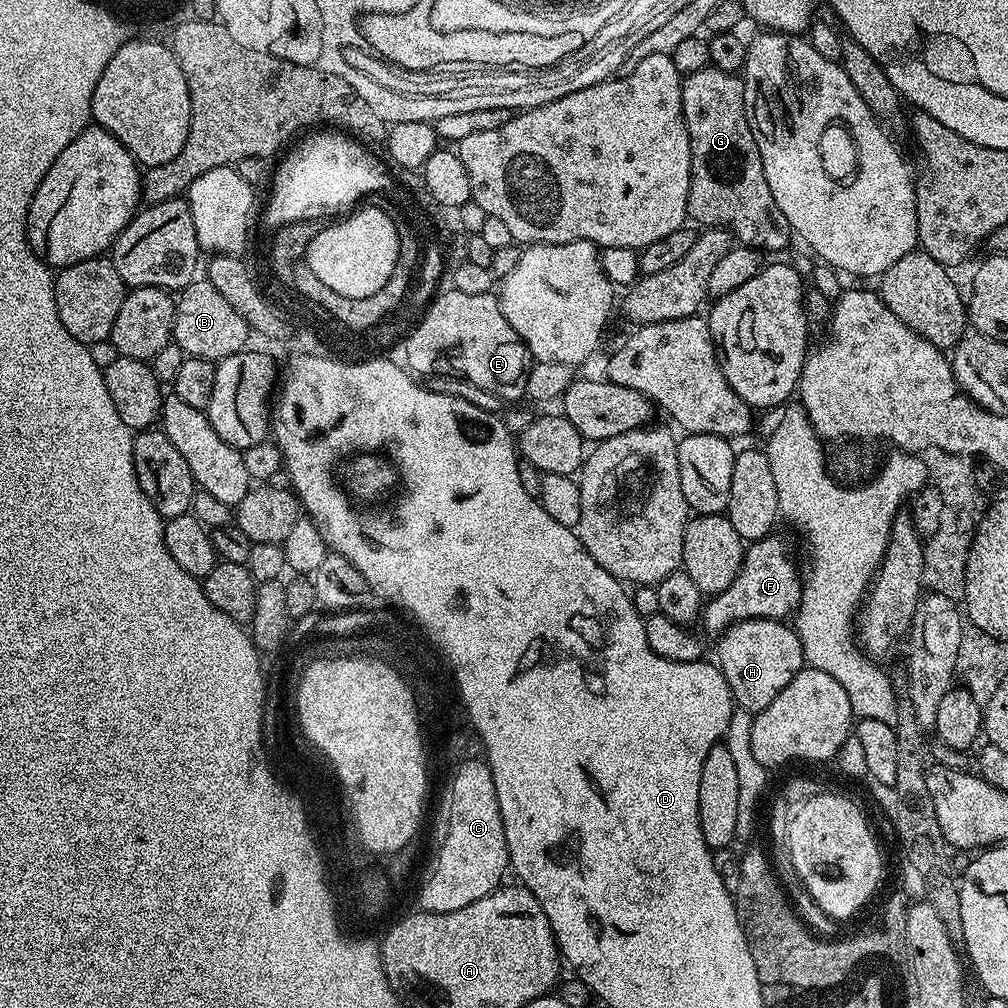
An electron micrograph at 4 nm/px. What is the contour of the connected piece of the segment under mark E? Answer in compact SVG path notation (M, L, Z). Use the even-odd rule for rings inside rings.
M455 290L441 291L428 304L419 323L412 328L403 345L407 367L413 373L447 373L448 364L474 386L499 396L501 401L516 400L526 393L530 367L528 347L506 322L499 299L492 292L462 294ZM408 344L408 345L407 345Z

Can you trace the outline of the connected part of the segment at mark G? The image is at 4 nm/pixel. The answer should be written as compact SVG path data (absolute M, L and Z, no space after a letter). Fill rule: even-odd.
M711 66L683 77L682 106L684 120L688 123L688 137L692 151L692 173L688 195L688 215L700 226L723 226L741 245L755 248L761 253L780 252L791 240L793 233L783 218L778 218L776 203L770 194L766 174L762 170L762 158L754 142L754 134L748 125L744 109L744 82L737 73L718 70Z

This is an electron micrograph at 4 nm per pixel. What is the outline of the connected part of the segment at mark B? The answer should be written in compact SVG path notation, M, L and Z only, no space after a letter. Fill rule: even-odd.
M194 278L175 297L176 313L172 323L172 340L182 346L185 356L206 358L217 362L245 351L249 347L248 323L226 302L226 297L206 278Z

